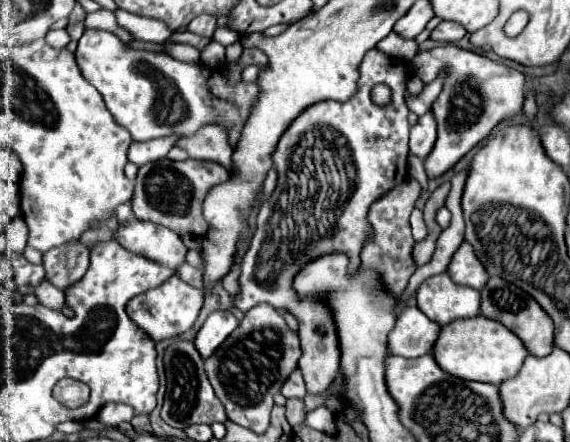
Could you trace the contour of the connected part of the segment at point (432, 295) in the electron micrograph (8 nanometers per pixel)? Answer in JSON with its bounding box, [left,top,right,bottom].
[417,273,479,325]

